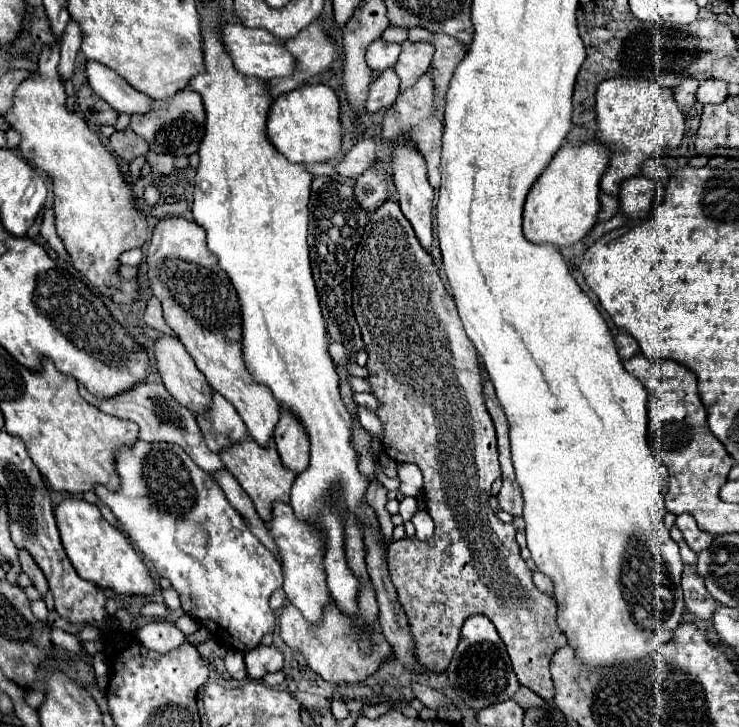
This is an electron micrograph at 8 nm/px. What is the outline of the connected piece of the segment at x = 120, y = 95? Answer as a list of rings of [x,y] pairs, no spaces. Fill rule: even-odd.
[[[97,61],[85,63],[85,75],[91,89],[105,99],[117,113],[145,113],[149,109],[151,99],[139,91],[135,91],[129,83],[125,83],[115,71],[107,69]]]

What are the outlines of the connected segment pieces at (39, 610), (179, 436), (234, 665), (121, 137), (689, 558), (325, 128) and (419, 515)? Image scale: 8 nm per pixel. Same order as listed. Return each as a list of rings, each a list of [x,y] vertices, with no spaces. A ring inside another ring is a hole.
[[[39,599],[39,601],[31,601],[31,609],[33,609],[33,615],[35,615],[39,621],[43,621],[45,625],[49,625],[49,621],[47,621],[49,611],[47,611],[47,605],[45,605],[43,599]]]
[[[149,381],[137,383],[137,385],[133,385],[133,389],[127,389],[125,393],[119,393],[117,397],[103,399],[99,403],[99,409],[103,413],[115,415],[119,419],[129,419],[129,421],[137,423],[139,439],[143,439],[143,441],[169,441],[169,443],[183,447],[185,453],[207,473],[223,469],[219,455],[209,451],[209,447],[205,445],[205,439],[201,435],[201,429],[199,429],[193,413],[185,411],[185,407],[181,403],[177,403],[169,395],[165,385],[161,385],[161,383],[149,383]]]
[[[229,649],[225,655],[225,669],[229,671],[229,675],[237,681],[247,677],[245,671],[245,663],[243,663],[243,653],[237,653],[237,649]]]
[[[131,129],[115,131],[109,139],[109,145],[117,157],[121,157],[125,163],[131,163],[135,157],[145,155],[149,149],[143,139],[139,139]]]
[[[671,531],[671,535],[675,537],[675,541],[677,541],[677,543],[679,543],[679,547],[681,547],[683,563],[685,563],[685,565],[697,565],[697,553],[695,553],[695,551],[691,551],[691,549],[687,547],[687,543],[685,543],[685,539],[679,535],[679,531]]]
[[[301,85],[289,93],[279,95],[267,117],[267,137],[277,151],[291,163],[319,163],[329,161],[341,151],[341,123],[339,99],[327,85]]]
[[[417,511],[417,513],[413,515],[411,521],[413,521],[415,529],[417,529],[417,539],[421,539],[421,541],[429,541],[429,539],[433,537],[435,527],[433,527],[433,519],[429,517],[427,511]]]

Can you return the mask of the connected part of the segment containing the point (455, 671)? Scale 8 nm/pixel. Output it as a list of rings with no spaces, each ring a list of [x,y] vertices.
[[[473,615],[465,621],[459,647],[453,655],[451,665],[447,667],[447,679],[449,685],[457,691],[457,695],[465,701],[465,705],[473,711],[481,711],[489,705],[513,699],[515,691],[521,687],[495,625],[483,615]]]

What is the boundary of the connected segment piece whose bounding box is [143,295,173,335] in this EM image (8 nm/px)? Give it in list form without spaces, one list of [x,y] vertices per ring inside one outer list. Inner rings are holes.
[[[151,295],[147,299],[147,307],[145,307],[145,313],[143,313],[143,319],[149,327],[161,331],[161,333],[167,333],[167,335],[173,335],[173,331],[167,327],[165,319],[163,319],[163,313],[161,313],[161,303]]]

